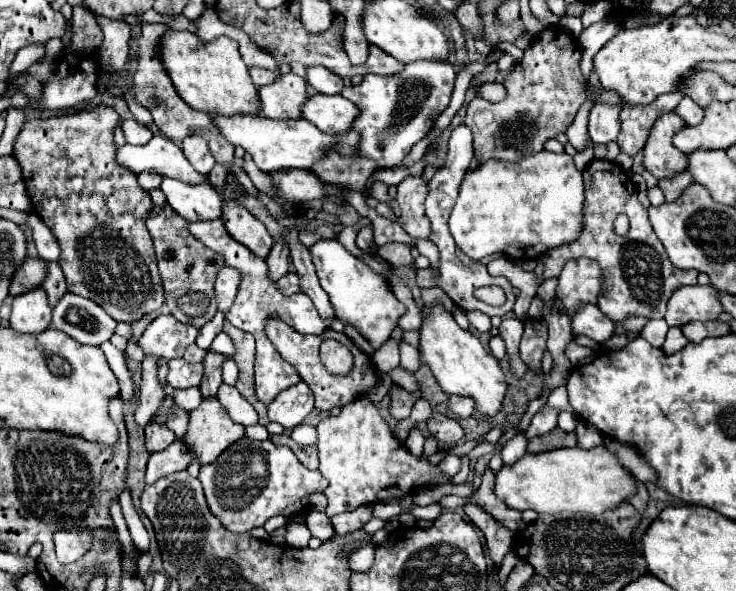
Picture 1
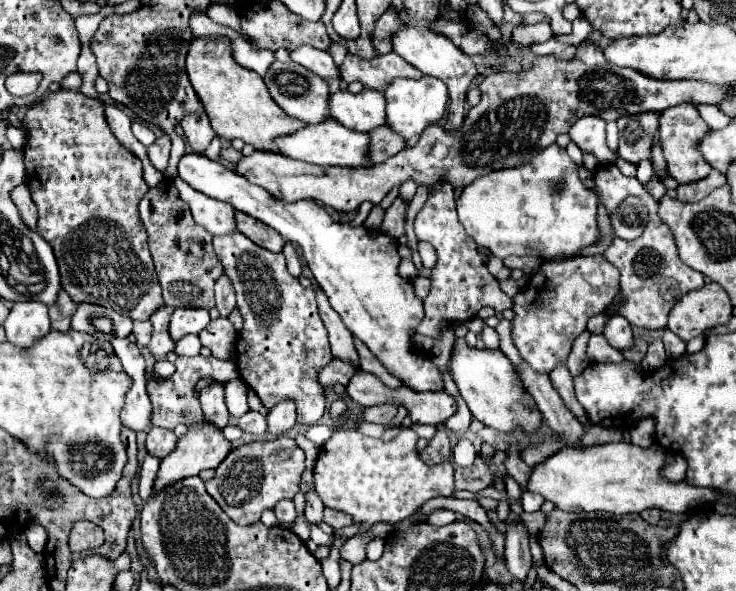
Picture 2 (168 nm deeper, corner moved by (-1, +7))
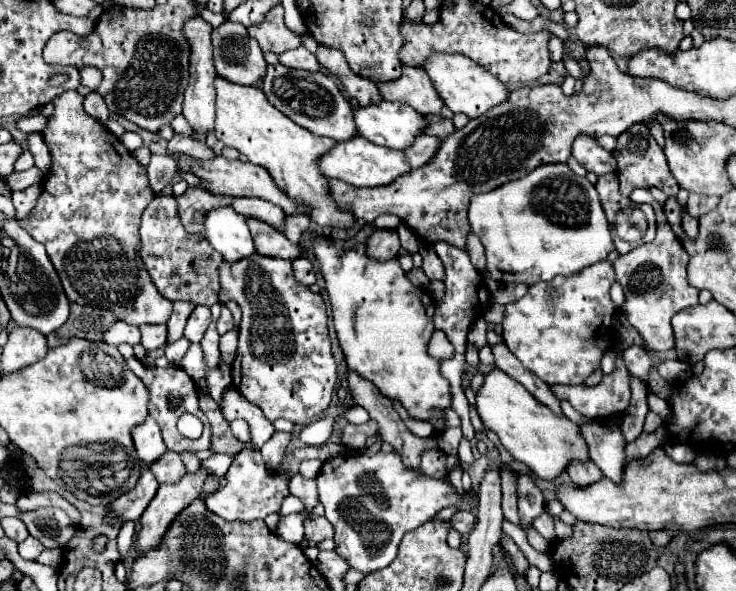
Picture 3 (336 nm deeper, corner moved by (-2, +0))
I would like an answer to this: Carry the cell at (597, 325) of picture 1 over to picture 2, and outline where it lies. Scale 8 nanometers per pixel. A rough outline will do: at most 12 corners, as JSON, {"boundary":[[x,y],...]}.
{"boundary":[[608,314],[602,334],[616,350],[634,342],[630,322]]}

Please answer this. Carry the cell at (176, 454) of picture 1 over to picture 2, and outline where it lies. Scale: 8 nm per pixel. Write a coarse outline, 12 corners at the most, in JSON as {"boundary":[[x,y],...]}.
{"boundary":[[146,454],[140,468],[140,498],[152,494],[160,460]]}

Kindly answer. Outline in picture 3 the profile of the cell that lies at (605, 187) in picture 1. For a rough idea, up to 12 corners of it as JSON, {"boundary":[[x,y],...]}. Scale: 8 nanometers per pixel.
{"boundary":[[647,189],[657,235],[613,263],[623,313],[651,351],[675,347],[671,317],[699,305],[689,255]]}

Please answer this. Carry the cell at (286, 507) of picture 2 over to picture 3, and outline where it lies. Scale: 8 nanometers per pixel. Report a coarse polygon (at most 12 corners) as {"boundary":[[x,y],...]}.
{"boundary":[[297,497],[283,501],[279,515],[291,515],[305,509]]}

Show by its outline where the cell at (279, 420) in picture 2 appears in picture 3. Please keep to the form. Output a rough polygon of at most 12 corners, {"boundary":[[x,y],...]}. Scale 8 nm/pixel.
{"boundary":[[275,433],[261,455],[269,471],[279,471],[289,433]]}

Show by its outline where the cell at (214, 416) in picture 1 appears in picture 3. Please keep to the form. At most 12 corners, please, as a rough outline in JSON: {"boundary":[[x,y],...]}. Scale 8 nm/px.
{"boundary":[[207,473],[159,487],[141,515],[139,553],[153,551],[181,509],[199,497]]}

